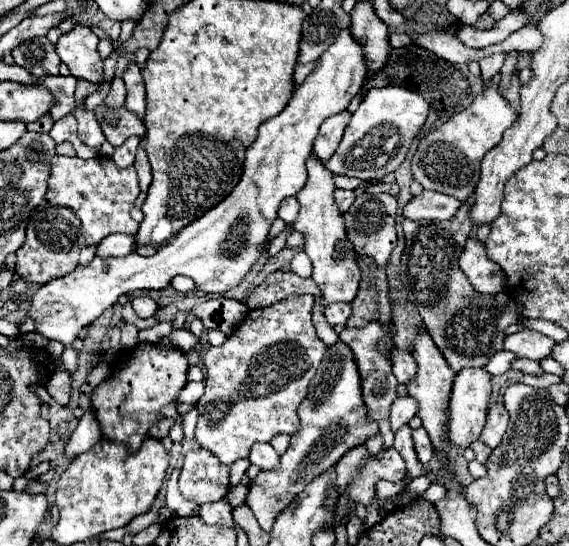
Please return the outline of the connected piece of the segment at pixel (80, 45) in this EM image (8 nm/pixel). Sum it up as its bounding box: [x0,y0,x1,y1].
[56,25,104,83]

